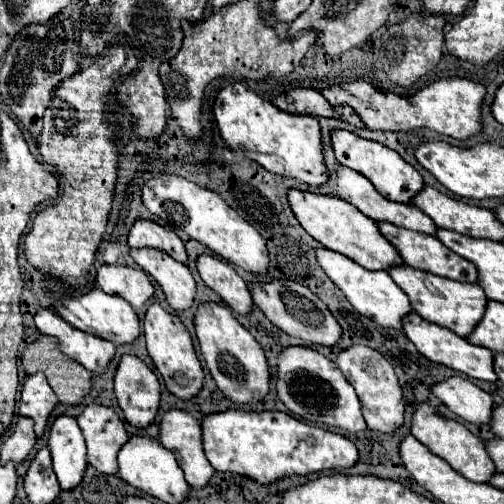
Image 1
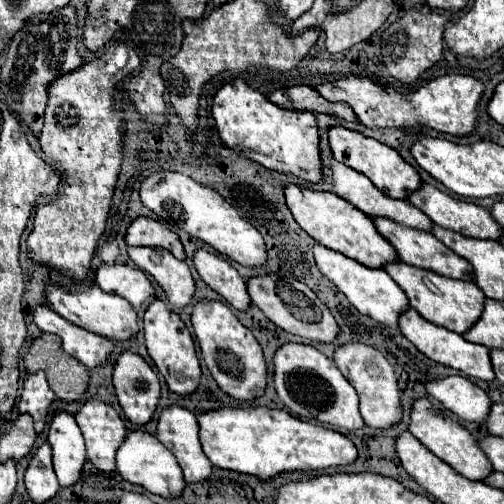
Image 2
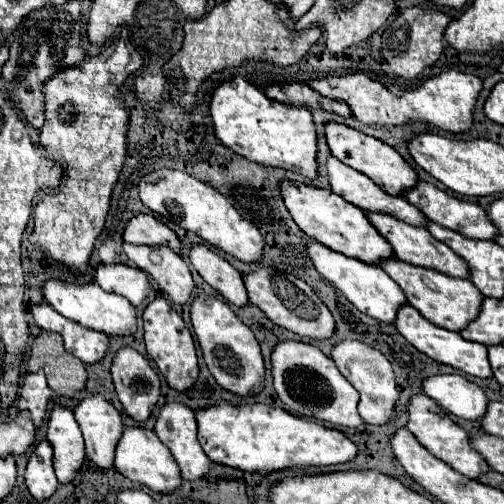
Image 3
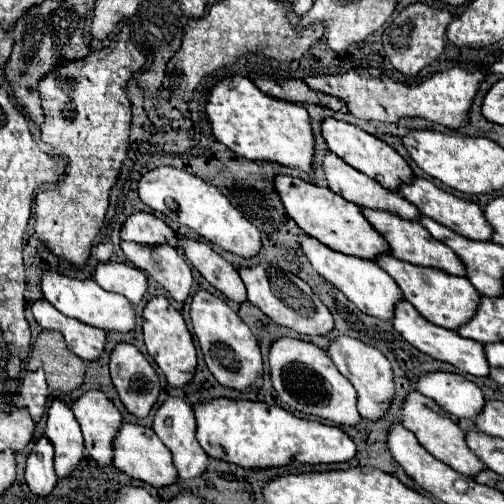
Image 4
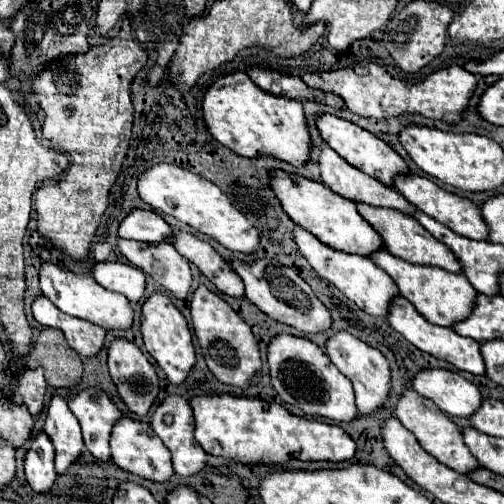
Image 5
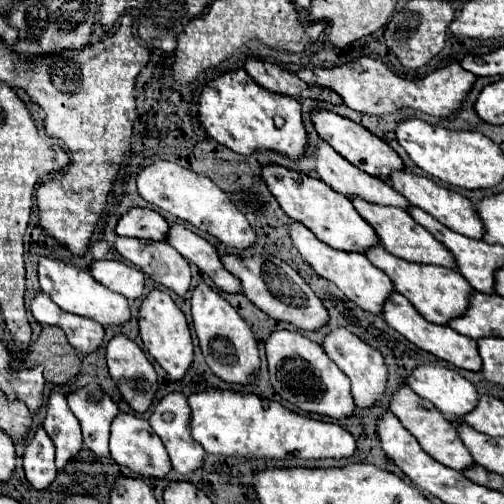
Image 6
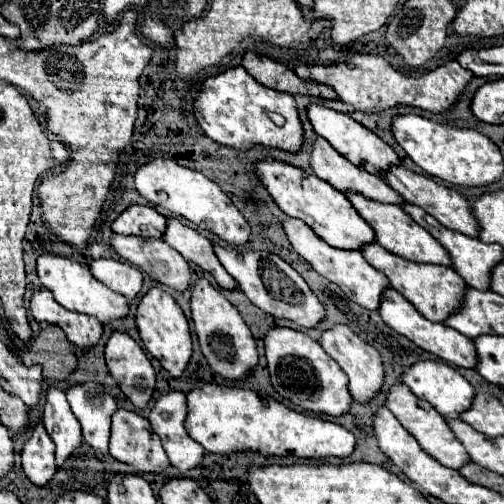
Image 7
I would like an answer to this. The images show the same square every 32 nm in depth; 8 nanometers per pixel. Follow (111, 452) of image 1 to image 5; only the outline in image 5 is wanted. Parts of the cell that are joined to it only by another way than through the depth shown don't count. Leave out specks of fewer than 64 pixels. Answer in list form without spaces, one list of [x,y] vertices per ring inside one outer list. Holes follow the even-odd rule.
[[[90,386],[82,392],[78,392],[76,396],[72,396],[68,400],[68,406],[72,410],[72,414],[78,418],[80,426],[82,426],[82,436],[84,436],[84,446],[88,452],[92,452],[98,460],[110,460],[110,432],[112,432],[112,424],[122,416],[120,410],[116,408],[116,404],[96,386]]]

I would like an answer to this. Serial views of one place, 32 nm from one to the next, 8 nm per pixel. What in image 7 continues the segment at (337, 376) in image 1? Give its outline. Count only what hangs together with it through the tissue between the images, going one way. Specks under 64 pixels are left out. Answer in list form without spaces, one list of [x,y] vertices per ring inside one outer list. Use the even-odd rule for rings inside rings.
[[[270,328],[264,336],[268,370],[272,376],[272,386],[278,390],[282,398],[298,404],[308,412],[322,412],[328,416],[340,416],[348,412],[352,404],[352,396],[348,392],[348,378],[342,368],[324,352],[320,342],[312,340],[302,330],[292,328]]]

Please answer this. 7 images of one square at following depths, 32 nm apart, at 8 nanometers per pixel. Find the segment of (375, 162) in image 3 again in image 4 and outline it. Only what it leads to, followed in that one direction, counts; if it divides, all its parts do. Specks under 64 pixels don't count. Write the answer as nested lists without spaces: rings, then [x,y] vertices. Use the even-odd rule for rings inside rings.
[[[324,118],[320,128],[322,128],[322,136],[324,136],[328,148],[334,154],[338,154],[352,168],[356,168],[356,170],[368,174],[370,178],[374,178],[376,182],[380,182],[384,188],[398,190],[400,182],[408,182],[408,180],[414,178],[408,162],[392,146],[388,146],[386,142],[378,140],[376,136],[360,130],[358,126],[342,122],[342,120],[336,120],[336,118]]]

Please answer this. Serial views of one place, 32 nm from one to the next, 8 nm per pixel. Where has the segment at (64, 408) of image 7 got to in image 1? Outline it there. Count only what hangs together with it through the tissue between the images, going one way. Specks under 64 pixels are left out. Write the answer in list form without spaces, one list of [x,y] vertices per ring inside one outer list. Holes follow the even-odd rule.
[[[58,416],[50,428],[48,448],[60,488],[74,488],[86,472],[84,436],[72,416]]]

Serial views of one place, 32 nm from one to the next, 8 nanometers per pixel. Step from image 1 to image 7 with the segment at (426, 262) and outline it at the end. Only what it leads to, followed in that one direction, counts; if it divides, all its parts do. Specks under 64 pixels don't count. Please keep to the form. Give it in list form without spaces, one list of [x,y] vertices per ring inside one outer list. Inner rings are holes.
[[[344,192],[344,196],[352,202],[352,206],[358,210],[358,214],[372,226],[374,234],[376,234],[376,242],[380,242],[386,250],[412,260],[412,262],[430,262],[430,264],[448,264],[448,252],[444,252],[444,248],[440,248],[440,244],[436,244],[436,240],[424,230],[420,228],[400,206],[396,204],[384,204],[384,202],[376,202],[370,200],[358,192]]]

